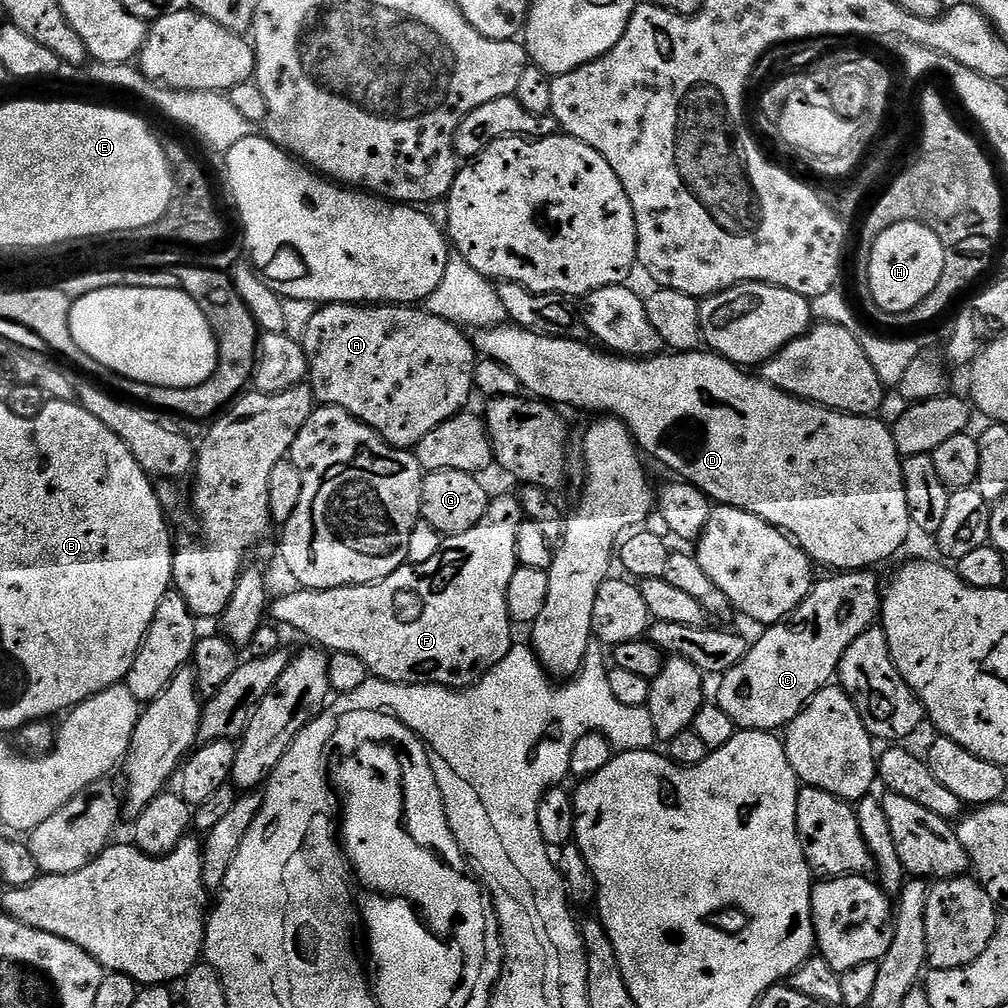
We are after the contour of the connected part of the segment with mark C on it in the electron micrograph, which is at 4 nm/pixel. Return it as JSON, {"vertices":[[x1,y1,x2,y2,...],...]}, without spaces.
{"vertices":[[848,570,843,574,828,574,825,580,817,579,813,583,812,593,800,603,798,610,794,610,787,620,765,627,756,644,754,640,749,647,746,658,719,677,719,706,730,714,737,729,752,734,772,734,787,729,794,717,823,688,833,683,840,670,842,654,846,654,850,642,879,621,882,584,876,581,874,573,872,570]]}

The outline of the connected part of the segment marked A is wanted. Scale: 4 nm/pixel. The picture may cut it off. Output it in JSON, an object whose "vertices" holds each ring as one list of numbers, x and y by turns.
{"vertices":[[330,303,317,307,303,340,304,353,308,355,308,380,313,397,321,405,346,410,354,418,358,418,363,424,373,428,392,447,405,450,415,449,416,443,422,438,426,438,426,434,430,434,430,430,434,430,434,426,442,426,442,422,465,411,469,407,468,399,474,396,474,370,478,353,475,343,467,334,469,335,461,325,451,324,446,318,438,318,420,306,365,306,363,304]]}

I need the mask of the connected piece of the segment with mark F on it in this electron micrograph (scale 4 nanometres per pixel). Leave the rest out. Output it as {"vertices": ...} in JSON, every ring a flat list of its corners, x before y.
{"vertices":[[493,495,482,522,466,534,445,539,430,562,405,564,377,584,355,584,334,590,299,590,271,601,270,616,277,625,285,624,305,636,305,641,329,653,354,654,366,662,375,679,395,684,440,684,444,688,471,688,512,649,514,625,506,606,506,586,514,578,518,526,525,520,519,499]]}

